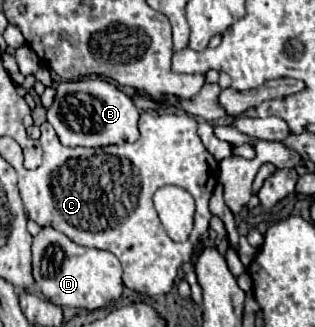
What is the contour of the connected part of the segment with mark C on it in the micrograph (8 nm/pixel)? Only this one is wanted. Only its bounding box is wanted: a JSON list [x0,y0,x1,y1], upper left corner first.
[18,111,218,295]

